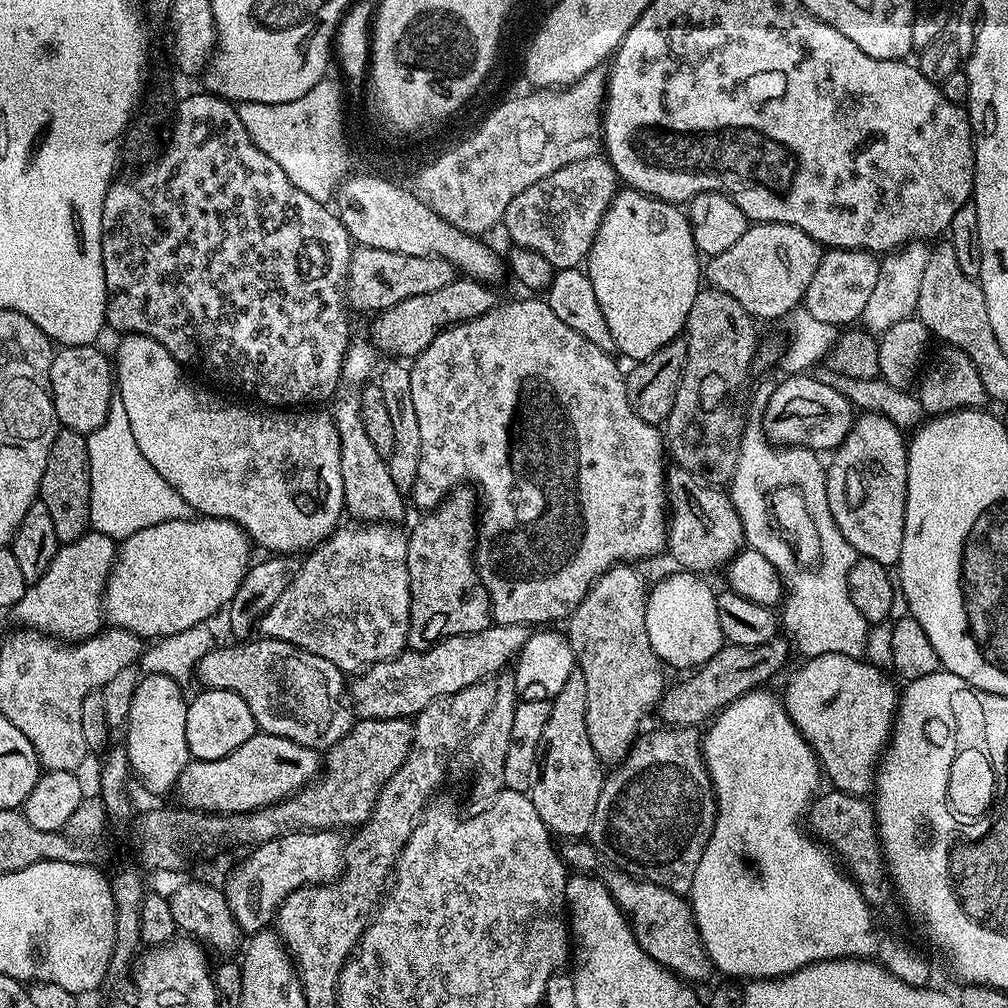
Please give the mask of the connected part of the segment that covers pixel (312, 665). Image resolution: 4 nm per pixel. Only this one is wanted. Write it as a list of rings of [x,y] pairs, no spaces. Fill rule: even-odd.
[[[252,638],[247,642],[233,644],[233,648],[213,646],[198,662],[194,680],[200,683],[201,689],[230,690],[238,694],[238,698],[242,698],[242,702],[250,706],[250,714],[254,714],[254,722],[259,731],[274,734],[278,738],[290,738],[290,742],[298,742],[307,748],[327,750],[346,738],[354,723],[354,708],[346,702],[345,673],[334,666],[334,662],[326,662],[326,658],[318,658],[318,654],[310,654],[281,640]]]

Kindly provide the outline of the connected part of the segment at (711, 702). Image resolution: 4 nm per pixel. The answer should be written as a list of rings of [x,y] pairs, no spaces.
[[[777,638],[759,644],[751,648],[750,646],[742,646],[741,644],[725,643],[723,648],[718,650],[718,654],[714,654],[714,658],[710,658],[707,662],[700,665],[691,674],[685,678],[681,684],[665,687],[663,696],[660,697],[658,705],[658,713],[665,725],[675,726],[677,728],[693,728],[700,726],[700,723],[711,721],[721,710],[728,707],[729,704],[734,703],[738,698],[742,698],[748,692],[757,691],[758,686],[764,686],[771,676],[776,676],[784,668],[784,663],[788,660],[788,648],[790,652],[790,644],[787,639]]]

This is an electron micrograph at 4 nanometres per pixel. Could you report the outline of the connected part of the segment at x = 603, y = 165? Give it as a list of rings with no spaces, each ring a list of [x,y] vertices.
[[[600,154],[582,158],[562,166],[562,170],[554,170],[554,174],[542,178],[542,182],[526,186],[526,190],[506,206],[502,228],[508,231],[515,247],[538,250],[557,270],[578,268],[587,261],[598,226],[617,191],[618,177],[608,159]]]

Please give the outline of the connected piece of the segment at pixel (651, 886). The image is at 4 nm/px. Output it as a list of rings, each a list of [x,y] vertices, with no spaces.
[[[616,870],[607,885],[616,903],[627,913],[638,946],[642,946],[650,958],[688,982],[713,975],[712,960],[706,954],[700,931],[692,917],[691,903],[681,893],[666,890],[649,880],[637,880],[623,870]]]

